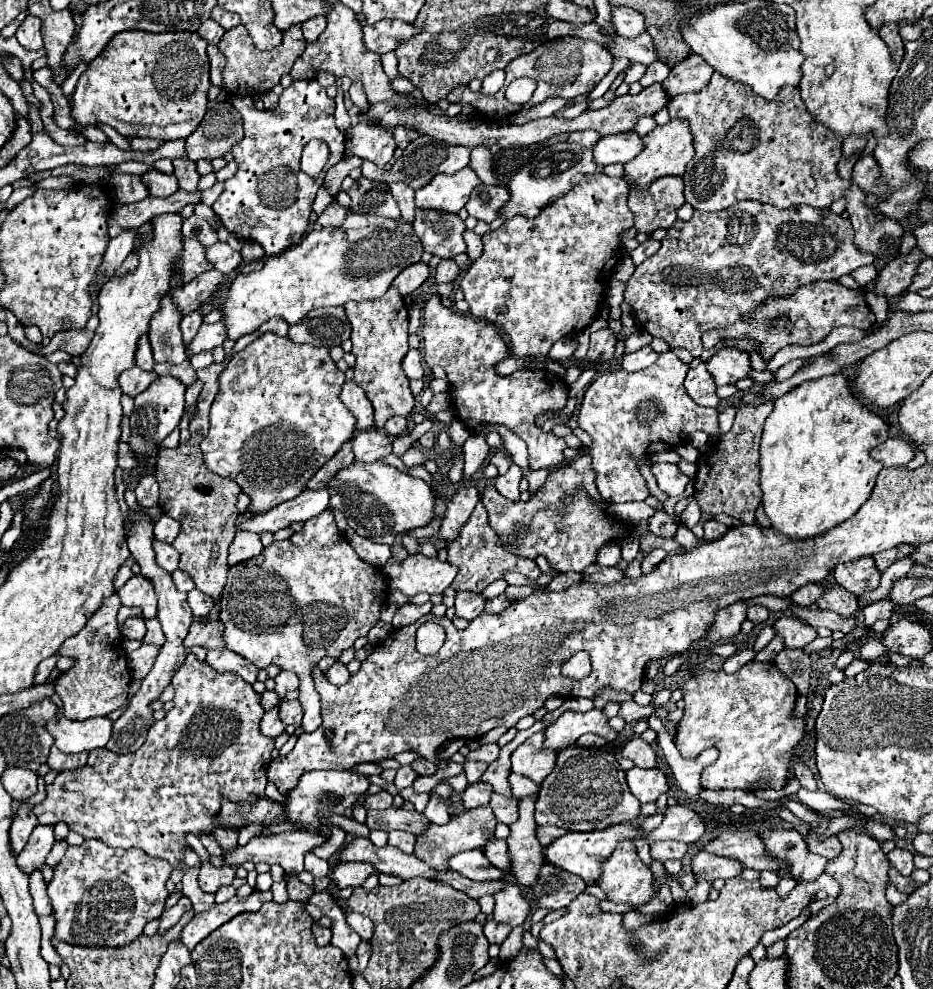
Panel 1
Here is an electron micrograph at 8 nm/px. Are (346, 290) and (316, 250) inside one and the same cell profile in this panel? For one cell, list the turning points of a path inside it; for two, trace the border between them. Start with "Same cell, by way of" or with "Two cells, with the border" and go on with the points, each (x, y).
Same cell, by way of (337, 278)

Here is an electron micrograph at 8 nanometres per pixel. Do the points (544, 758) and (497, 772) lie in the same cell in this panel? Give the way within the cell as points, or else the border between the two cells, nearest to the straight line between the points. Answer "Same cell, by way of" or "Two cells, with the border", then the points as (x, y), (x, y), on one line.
Two cells, with the border (511, 772), (511, 754), (528, 737), (531, 737), (534, 733), (545, 731)

